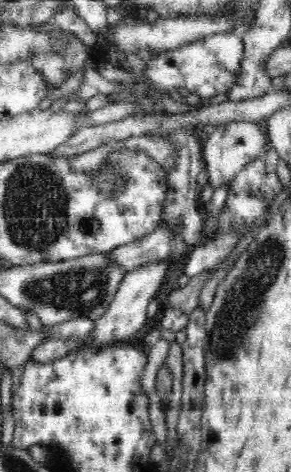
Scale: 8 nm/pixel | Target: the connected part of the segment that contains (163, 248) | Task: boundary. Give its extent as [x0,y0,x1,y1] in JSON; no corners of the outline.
[106,222,173,276]

